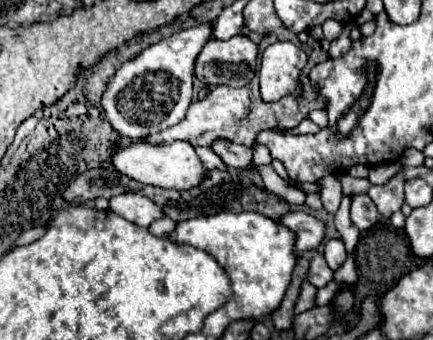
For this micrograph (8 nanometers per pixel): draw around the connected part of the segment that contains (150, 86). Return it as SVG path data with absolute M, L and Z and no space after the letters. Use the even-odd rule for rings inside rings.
M209 23L183 29L155 45L145 47L135 59L121 63L101 95L101 109L107 113L109 125L123 137L145 139L147 135L159 133L181 121L191 105L193 63L209 37Z

